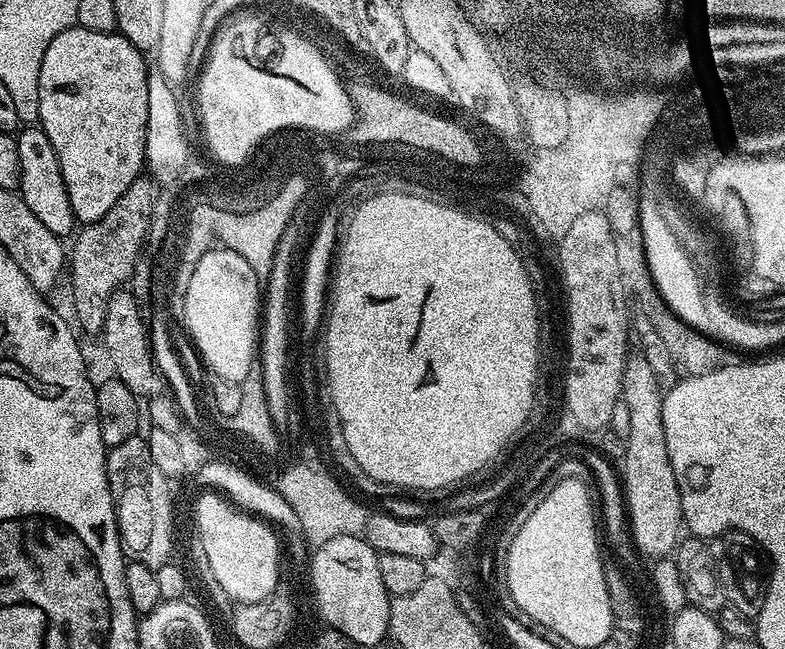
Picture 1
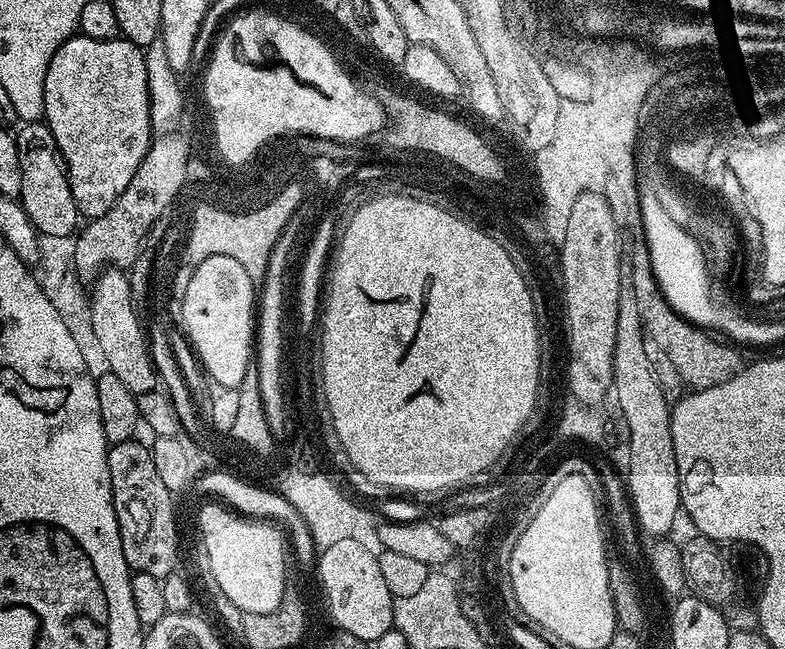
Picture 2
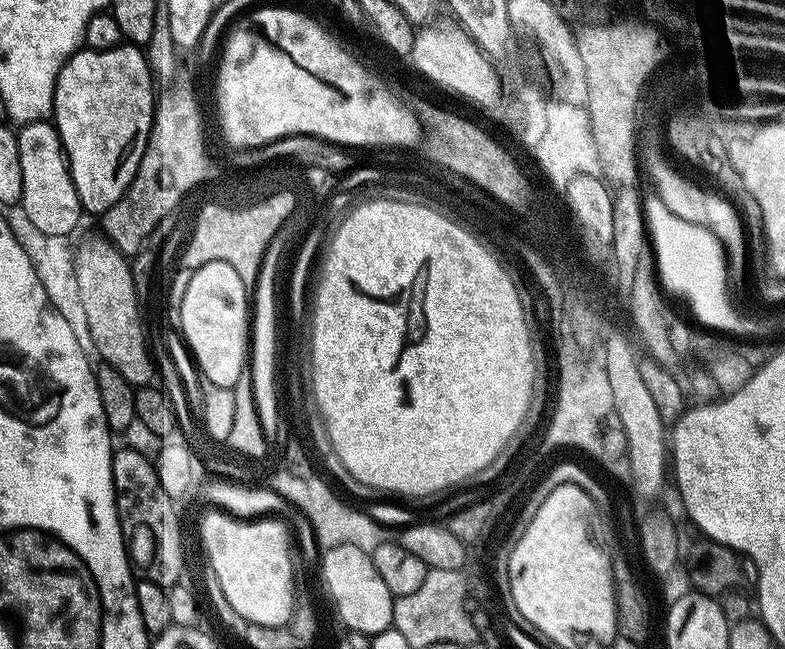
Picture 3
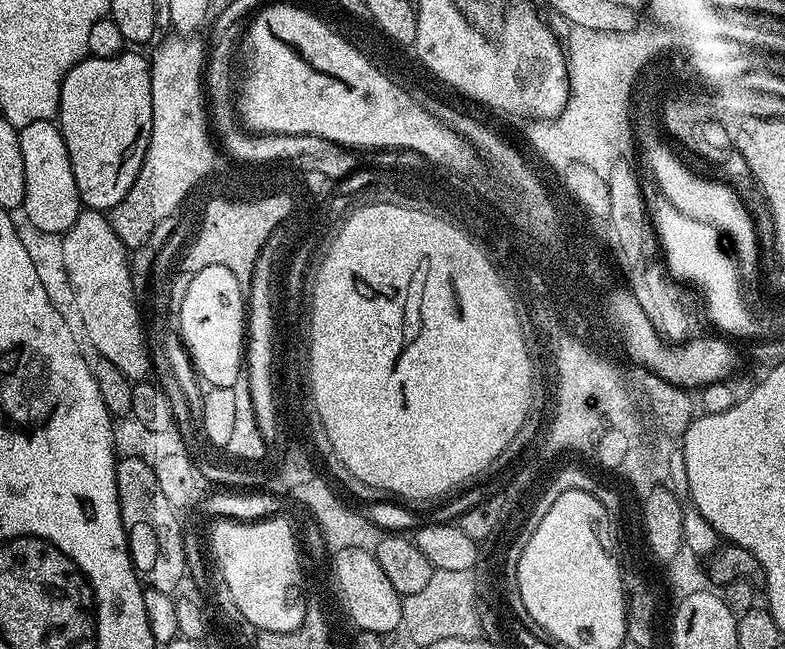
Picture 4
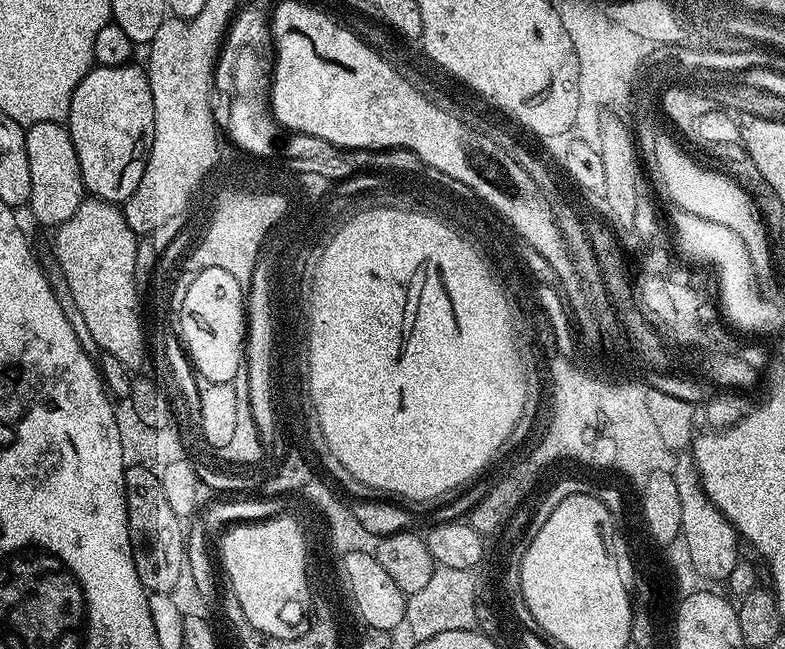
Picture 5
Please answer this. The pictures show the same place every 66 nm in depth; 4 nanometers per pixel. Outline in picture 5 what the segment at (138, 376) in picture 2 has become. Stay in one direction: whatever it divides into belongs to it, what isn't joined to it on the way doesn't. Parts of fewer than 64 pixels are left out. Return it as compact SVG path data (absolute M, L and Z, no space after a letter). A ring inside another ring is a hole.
M95 198L83 204L55 229L52 248L56 251L59 275L70 288L74 302L86 322L90 335L105 356L118 358L129 370L144 364L144 328L140 325L141 293L134 278L138 237L132 232L124 213L115 204Z

